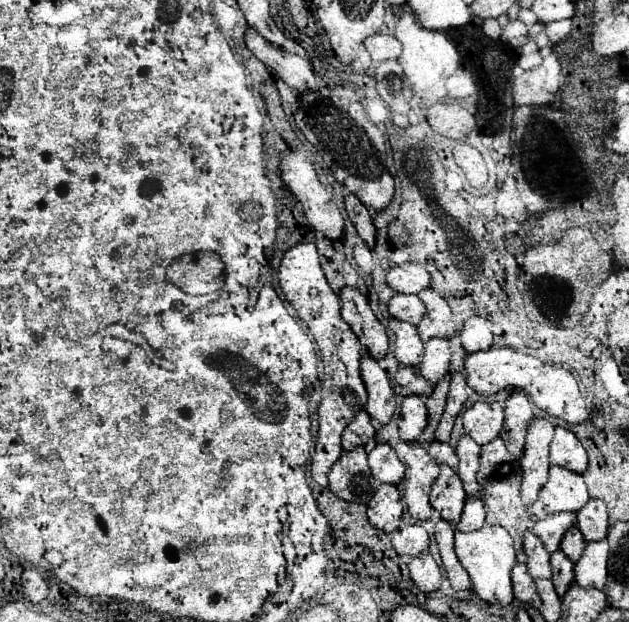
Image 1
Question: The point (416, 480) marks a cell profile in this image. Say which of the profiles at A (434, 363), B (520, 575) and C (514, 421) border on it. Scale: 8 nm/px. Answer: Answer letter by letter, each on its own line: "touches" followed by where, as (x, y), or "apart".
A: apart
B: apart
C: apart

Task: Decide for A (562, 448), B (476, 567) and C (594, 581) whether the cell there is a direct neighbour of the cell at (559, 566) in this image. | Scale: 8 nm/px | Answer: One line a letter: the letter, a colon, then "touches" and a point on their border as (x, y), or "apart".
A: apart
B: apart
C: touches (572, 572)

